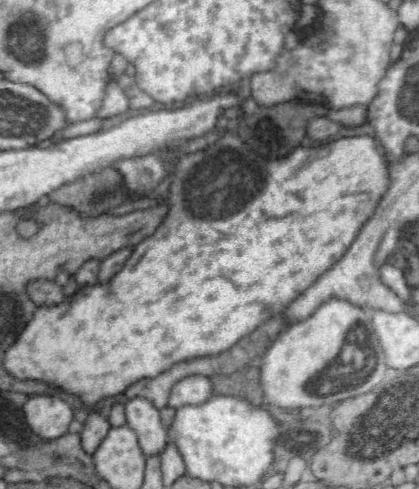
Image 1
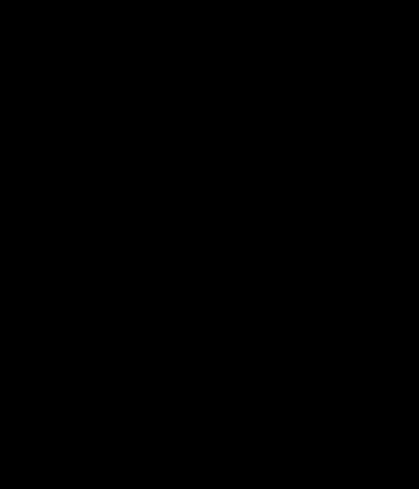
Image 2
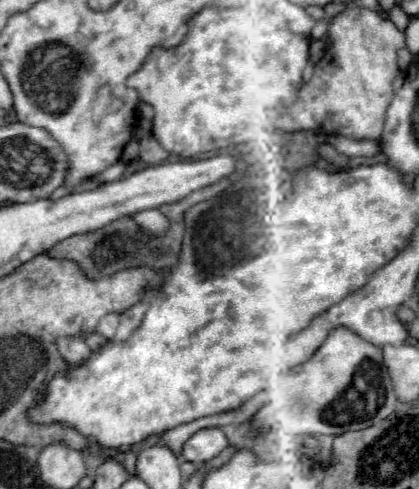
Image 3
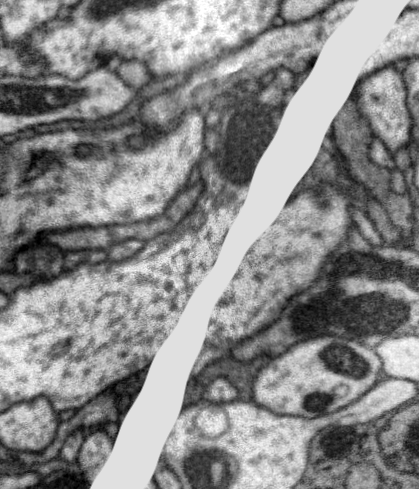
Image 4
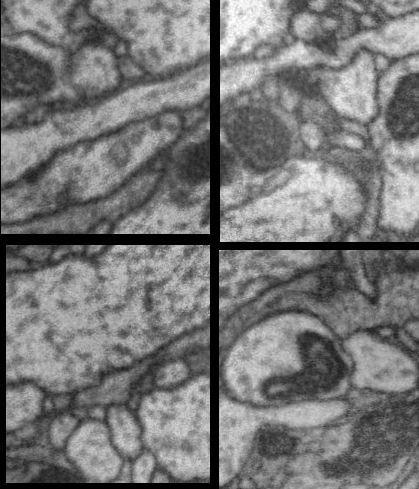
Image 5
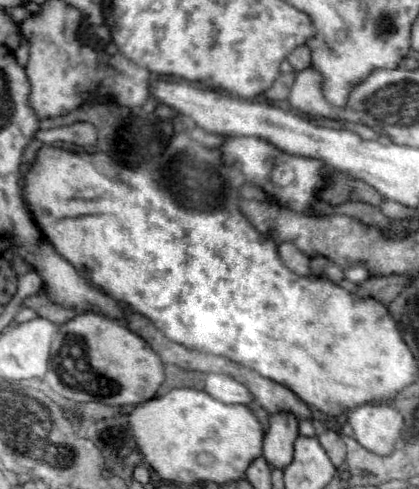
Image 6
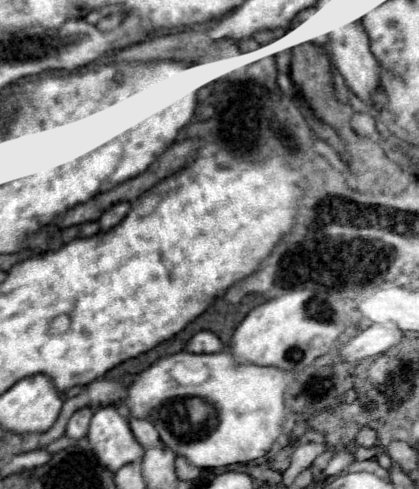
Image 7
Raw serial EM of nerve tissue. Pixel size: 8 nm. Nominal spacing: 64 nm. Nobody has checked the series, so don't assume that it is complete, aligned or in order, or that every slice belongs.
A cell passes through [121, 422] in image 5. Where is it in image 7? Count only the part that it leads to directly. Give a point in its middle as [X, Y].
[147, 436]

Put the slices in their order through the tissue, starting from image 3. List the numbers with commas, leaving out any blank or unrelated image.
3, 1, 6, 5, 4, 7

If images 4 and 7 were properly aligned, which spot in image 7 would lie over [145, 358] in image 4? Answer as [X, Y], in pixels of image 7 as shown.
[152, 339]

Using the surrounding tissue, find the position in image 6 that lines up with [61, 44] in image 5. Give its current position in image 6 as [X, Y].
[346, 75]

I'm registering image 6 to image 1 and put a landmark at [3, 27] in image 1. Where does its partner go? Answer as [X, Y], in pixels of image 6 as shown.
[405, 11]

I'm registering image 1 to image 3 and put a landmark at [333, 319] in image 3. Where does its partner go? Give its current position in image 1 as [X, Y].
[323, 283]

